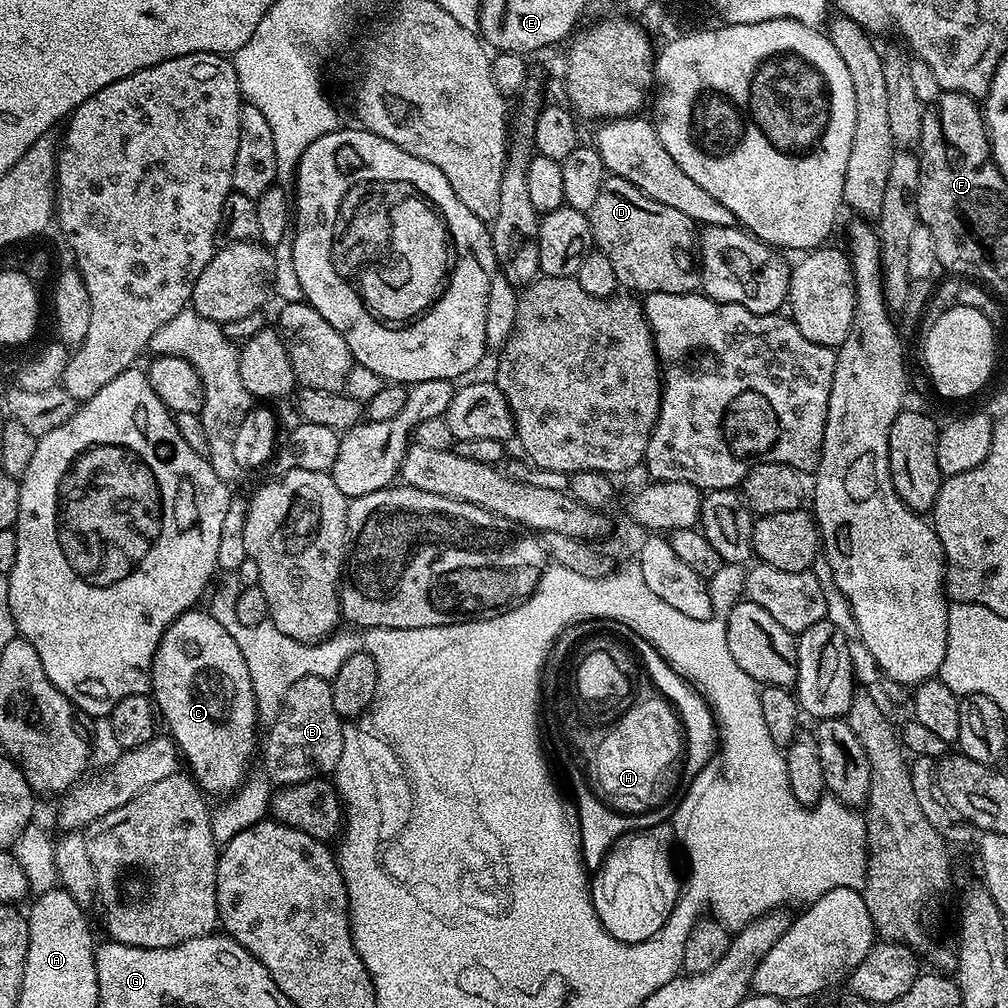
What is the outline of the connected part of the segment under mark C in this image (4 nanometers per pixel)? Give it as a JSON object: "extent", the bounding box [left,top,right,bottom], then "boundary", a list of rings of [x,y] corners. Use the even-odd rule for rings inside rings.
{"extent":[151,610,258,798],"boundary":[[[189,610],[182,613],[162,634],[158,650],[152,659],[151,699],[159,715],[168,723],[167,731],[177,748],[187,771],[205,793],[227,798],[248,779],[253,771],[252,759],[258,756],[256,728],[258,713],[254,696],[254,682],[246,670],[246,658],[238,650],[238,642],[226,634],[222,622],[213,618],[211,611]]]}

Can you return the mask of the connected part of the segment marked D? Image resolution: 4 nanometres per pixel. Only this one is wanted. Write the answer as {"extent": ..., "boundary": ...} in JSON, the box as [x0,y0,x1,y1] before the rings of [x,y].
{"extent":[586,175,701,294],"boundary":[[[609,175],[604,181],[602,191],[598,193],[598,199],[594,202],[594,206],[586,215],[588,217],[588,225],[592,231],[593,245],[599,252],[606,254],[606,258],[610,258],[610,266],[614,270],[614,278],[621,289],[627,290],[632,294],[647,294],[650,292],[686,294],[687,292],[695,292],[701,287],[700,270],[698,267],[698,225],[695,220],[686,218],[686,214],[682,214],[682,210],[674,210],[674,206],[662,206],[662,202],[656,202],[654,198],[642,194],[642,190],[638,190],[638,186],[626,182],[620,176]]]}

